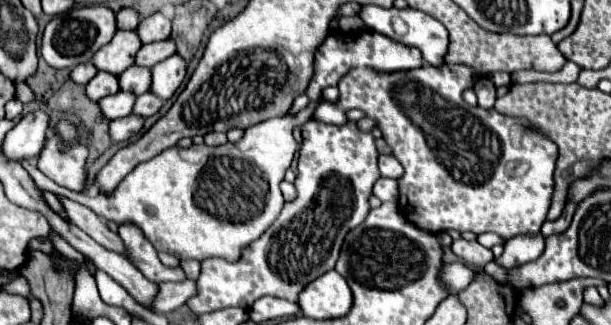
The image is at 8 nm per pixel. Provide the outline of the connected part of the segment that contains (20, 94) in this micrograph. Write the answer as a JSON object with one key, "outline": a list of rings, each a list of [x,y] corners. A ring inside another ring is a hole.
{"outline":[[[26,82],[16,84],[16,98],[23,104],[34,100],[34,93]]]}

